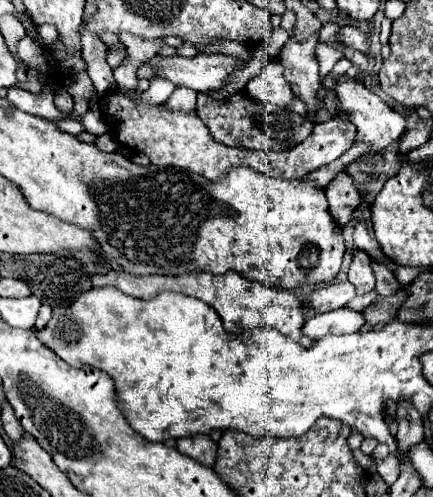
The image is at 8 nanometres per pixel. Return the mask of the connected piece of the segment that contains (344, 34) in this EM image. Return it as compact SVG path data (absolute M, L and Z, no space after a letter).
M344 26L340 30L340 42L344 42L346 46L356 48L360 52L368 52L368 38L360 30L356 30L352 26Z

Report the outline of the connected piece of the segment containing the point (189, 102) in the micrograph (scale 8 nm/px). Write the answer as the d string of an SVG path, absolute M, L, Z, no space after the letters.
M176 88L172 92L172 96L168 98L168 104L174 108L174 110L186 110L186 112L194 112L196 108L196 96L198 92L196 90L190 90L190 88Z

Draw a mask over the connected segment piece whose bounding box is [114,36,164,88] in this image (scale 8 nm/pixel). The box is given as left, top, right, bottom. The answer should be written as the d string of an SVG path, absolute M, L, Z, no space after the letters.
M120 36L120 40L126 46L128 58L114 70L114 78L120 88L132 88L134 84L130 84L130 74L136 76L136 70L142 64L158 56L160 48L164 46L164 40L138 40L138 36Z

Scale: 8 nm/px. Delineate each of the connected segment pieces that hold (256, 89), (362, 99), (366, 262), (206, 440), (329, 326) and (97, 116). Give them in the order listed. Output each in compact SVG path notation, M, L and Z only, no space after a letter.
M268 62L258 76L254 76L246 90L250 96L256 96L258 100L264 100L268 104L276 104L276 106L288 106L292 104L292 100L296 98L290 84L284 80L282 76L282 68L276 62Z
M342 74L342 76L336 80L334 92L336 92L336 96L338 96L338 100L340 100L340 104L342 104L342 110L348 114L350 122L358 128L358 134L356 134L354 146L352 146L342 158L338 158L338 160L334 160L332 164L328 164L328 166L324 166L324 168L318 168L316 172L312 172L312 174L306 176L308 180L316 182L318 186L326 184L326 182L332 178L332 174L340 172L340 168L346 168L348 162L352 162L352 160L358 158L360 154L370 152L370 150L382 150L382 148L386 148L388 144L396 142L396 140L402 136L402 132L404 132L404 118L402 118L398 112L394 112L380 96L376 96L372 90L368 90L368 88L366 88L362 82L358 82L356 78L348 78L346 74Z
M358 252L350 264L348 280L356 286L356 294L366 294L374 290L374 272L370 268L370 258L364 252Z
M194 434L194 436L180 438L176 448L186 456L192 456L194 460L200 460L202 464L208 464L208 466L216 464L218 444L208 434Z
M338 308L326 314L316 314L310 320L306 320L302 334L310 340L320 340L326 334L350 334L358 332L358 328L364 324L364 316L360 312L354 312L350 308Z
M88 110L84 116L82 116L82 124L86 128L86 132L94 134L94 136L102 136L104 132L108 132L108 124L104 120L104 116L96 110Z

